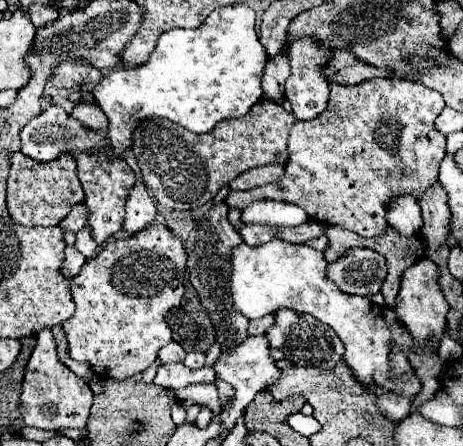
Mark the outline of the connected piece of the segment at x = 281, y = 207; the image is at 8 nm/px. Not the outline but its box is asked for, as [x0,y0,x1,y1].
[241,199,309,227]

